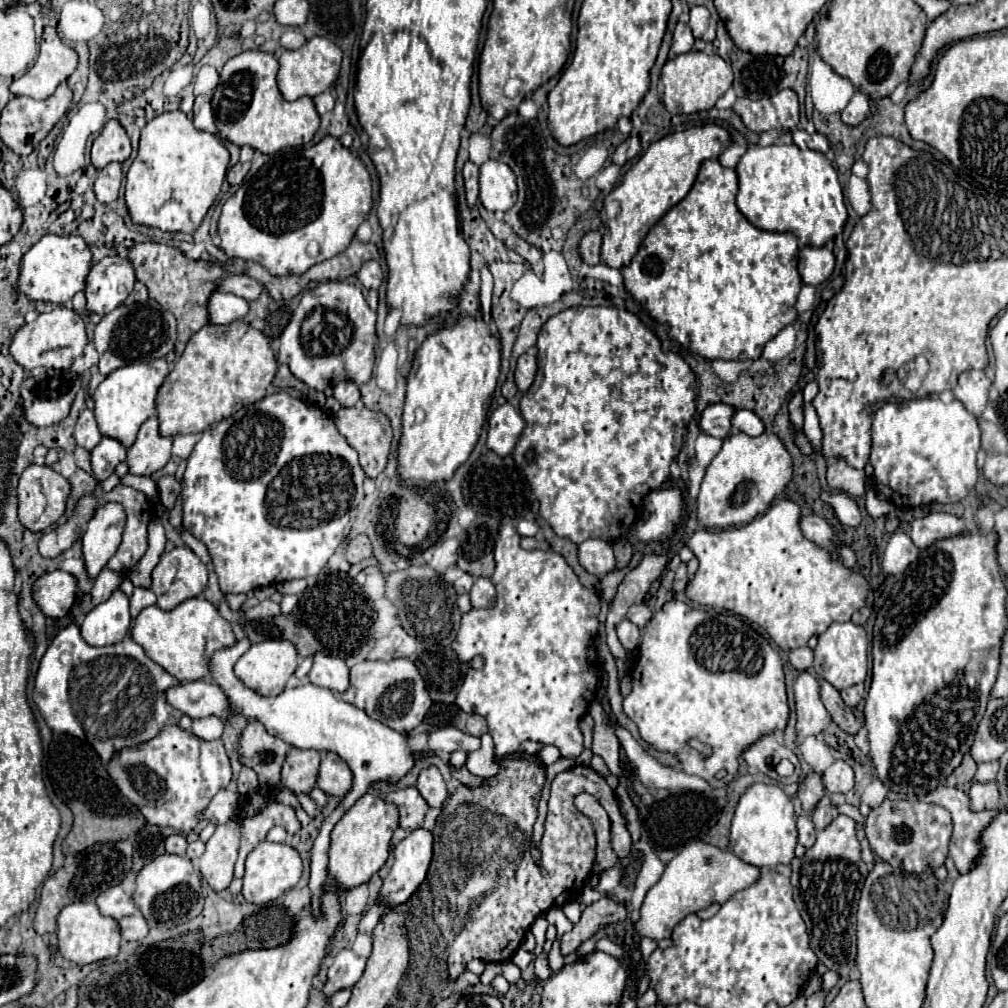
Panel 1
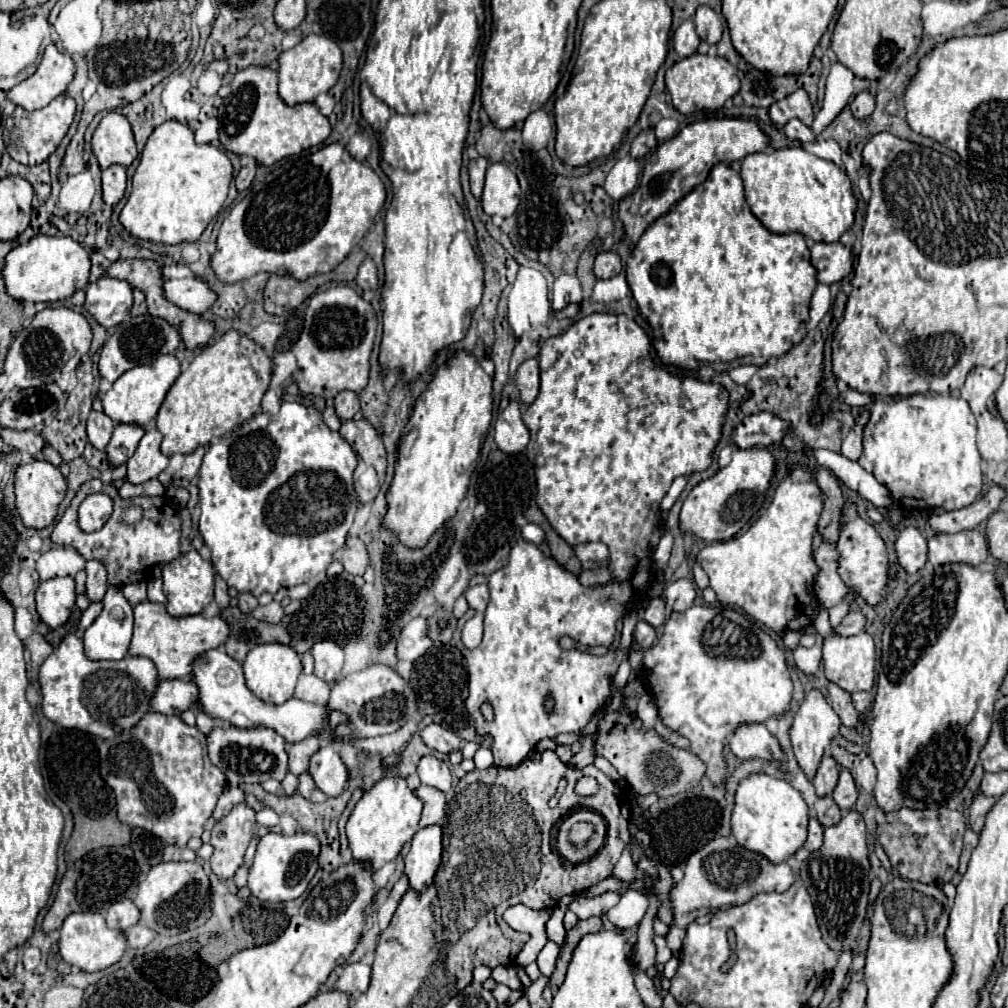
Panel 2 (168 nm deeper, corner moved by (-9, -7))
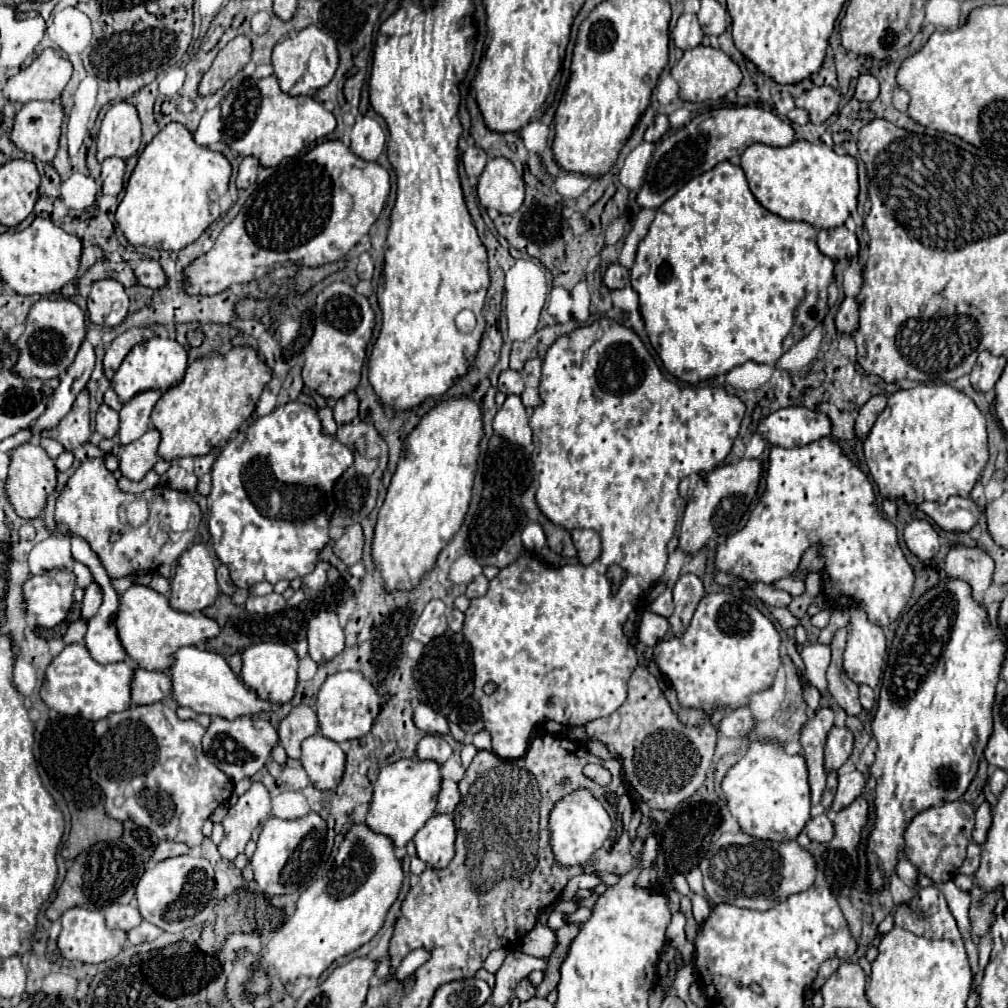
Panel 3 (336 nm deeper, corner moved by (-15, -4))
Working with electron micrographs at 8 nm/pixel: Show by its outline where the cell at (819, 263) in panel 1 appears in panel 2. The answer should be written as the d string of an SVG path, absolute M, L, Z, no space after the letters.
M816 242L812 246L812 264L818 270L818 282L834 284L850 274L852 254L840 242Z

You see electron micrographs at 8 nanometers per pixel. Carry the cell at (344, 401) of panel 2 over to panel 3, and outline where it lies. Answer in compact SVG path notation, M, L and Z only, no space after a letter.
M348 393L346 397L338 399L338 403L334 407L334 419L336 419L336 423L342 425L342 423L354 421L358 417L358 405L360 405L360 401L358 401L356 393Z

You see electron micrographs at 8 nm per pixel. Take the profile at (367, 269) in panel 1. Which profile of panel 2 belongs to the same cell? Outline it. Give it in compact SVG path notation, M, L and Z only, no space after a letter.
M366 258L358 270L356 276L356 284L362 290L376 290L378 288L378 276L376 276L376 264L372 262L372 258Z

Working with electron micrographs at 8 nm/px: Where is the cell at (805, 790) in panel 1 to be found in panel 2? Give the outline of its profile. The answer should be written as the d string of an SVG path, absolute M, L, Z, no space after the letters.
M824 756L820 766L818 766L818 772L816 772L816 778L814 778L814 788L816 788L816 794L818 796L826 796L834 790L834 786L838 784L838 776L840 776L840 768L836 764L836 760L832 756Z

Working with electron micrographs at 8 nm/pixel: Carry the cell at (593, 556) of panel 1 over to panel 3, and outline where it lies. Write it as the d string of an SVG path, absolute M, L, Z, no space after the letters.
M574 529L572 541L574 541L574 547L578 549L578 559L582 565L590 565L602 553L600 535L592 529Z

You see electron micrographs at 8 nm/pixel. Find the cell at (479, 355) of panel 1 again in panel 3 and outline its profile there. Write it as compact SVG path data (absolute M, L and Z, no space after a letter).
M472 395L440 401L406 437L372 543L372 557L386 589L416 587L446 541L460 529L470 505L482 437L482 409Z

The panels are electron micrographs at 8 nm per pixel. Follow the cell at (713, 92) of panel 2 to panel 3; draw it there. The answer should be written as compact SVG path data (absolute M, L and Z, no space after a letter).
M698 45L694 49L684 51L684 57L672 67L672 77L680 85L680 99L684 101L708 101L708 99L722 99L728 91L738 89L742 81L740 67L722 51Z

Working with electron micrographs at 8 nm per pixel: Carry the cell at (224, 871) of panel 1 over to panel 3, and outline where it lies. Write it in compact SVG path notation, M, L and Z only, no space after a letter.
M252 783L252 787L228 807L228 813L222 821L224 839L218 845L220 855L228 861L234 861L240 853L244 853L252 831L260 821L266 821L266 817L270 817L270 795L262 783Z

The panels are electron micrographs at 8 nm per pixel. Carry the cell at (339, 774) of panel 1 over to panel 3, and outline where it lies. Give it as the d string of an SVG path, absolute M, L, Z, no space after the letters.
M316 733L302 743L300 763L316 789L336 789L342 783L346 755L338 743Z

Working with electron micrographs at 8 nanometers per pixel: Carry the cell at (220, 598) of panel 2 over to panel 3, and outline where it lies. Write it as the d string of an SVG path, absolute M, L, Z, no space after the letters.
M220 565L216 573L218 573L218 585L220 585L222 593L232 595L232 593L234 593L234 585L232 585L232 581L230 581L230 577L228 577L228 567L226 567L226 565Z

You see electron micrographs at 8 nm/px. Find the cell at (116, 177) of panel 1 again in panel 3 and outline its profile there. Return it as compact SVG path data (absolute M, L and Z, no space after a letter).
M110 157L102 161L102 193L116 197L124 187L124 173L126 173L124 159Z

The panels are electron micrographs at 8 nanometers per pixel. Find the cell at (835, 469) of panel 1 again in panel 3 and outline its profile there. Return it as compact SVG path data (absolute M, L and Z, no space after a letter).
M876 395L876 397L872 397L872 399L860 409L860 415L858 415L858 419L856 419L856 435L858 435L860 439L866 439L866 437L868 437L872 425L876 423L876 417L884 411L884 407L886 407L886 397L884 397L884 395Z

